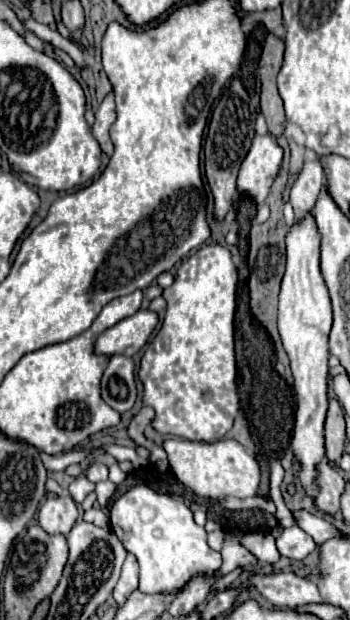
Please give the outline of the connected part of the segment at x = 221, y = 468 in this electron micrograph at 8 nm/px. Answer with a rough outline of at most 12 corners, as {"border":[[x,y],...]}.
{"border":[[232,438],[162,444],[196,496],[252,498],[260,468]]}

